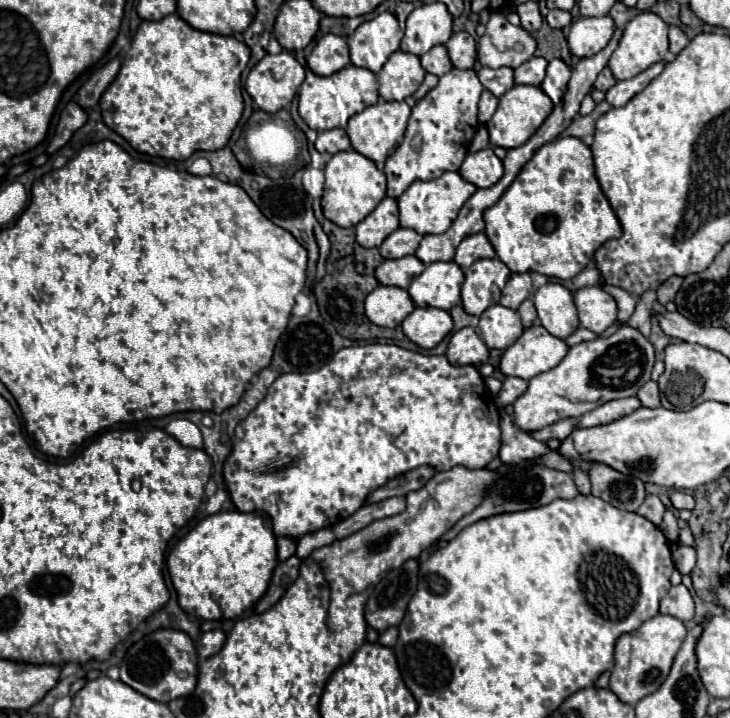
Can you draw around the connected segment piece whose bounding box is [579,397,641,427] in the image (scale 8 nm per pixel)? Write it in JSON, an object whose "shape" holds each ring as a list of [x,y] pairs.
{"shape":[[[627,397],[627,399],[615,399],[615,401],[607,401],[603,405],[599,405],[597,409],[585,413],[579,419],[581,427],[595,427],[595,425],[605,425],[611,423],[615,419],[621,419],[629,413],[633,413],[635,409],[639,409],[641,403],[637,397]]]}

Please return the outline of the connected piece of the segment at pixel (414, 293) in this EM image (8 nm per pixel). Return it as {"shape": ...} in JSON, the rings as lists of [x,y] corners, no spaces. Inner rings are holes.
{"shape":[[[449,261],[429,263],[425,271],[413,279],[407,293],[419,307],[437,307],[449,311],[451,307],[461,303],[461,285],[463,285],[463,269]]]}

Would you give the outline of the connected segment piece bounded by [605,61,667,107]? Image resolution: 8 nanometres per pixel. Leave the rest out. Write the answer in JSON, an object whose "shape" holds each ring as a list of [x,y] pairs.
{"shape":[[[659,61],[655,65],[651,65],[649,69],[645,69],[643,73],[639,73],[637,77],[633,79],[627,79],[627,81],[617,81],[615,87],[611,87],[611,91],[607,91],[607,101],[613,105],[613,107],[623,107],[627,105],[637,93],[641,93],[663,69],[665,69],[667,61]]]}

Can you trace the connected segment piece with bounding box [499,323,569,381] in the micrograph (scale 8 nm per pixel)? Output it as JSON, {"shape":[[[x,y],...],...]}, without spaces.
{"shape":[[[539,323],[523,331],[523,335],[503,351],[499,369],[503,375],[513,375],[529,381],[531,377],[553,369],[569,351],[563,339],[547,333]]]}

